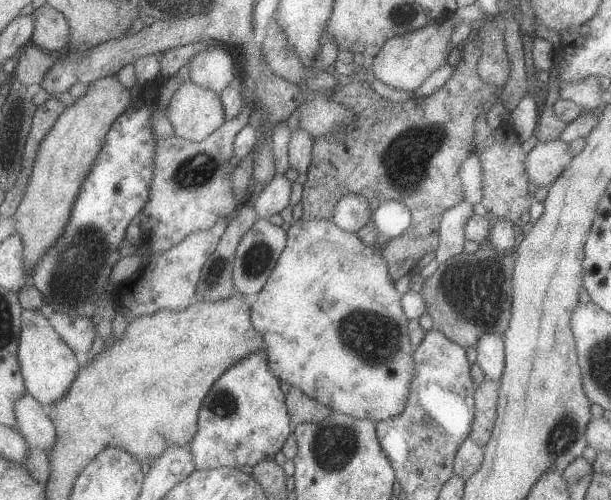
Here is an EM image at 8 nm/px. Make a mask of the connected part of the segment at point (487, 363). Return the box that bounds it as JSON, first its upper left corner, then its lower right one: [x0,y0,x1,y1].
[477,332,504,382]

